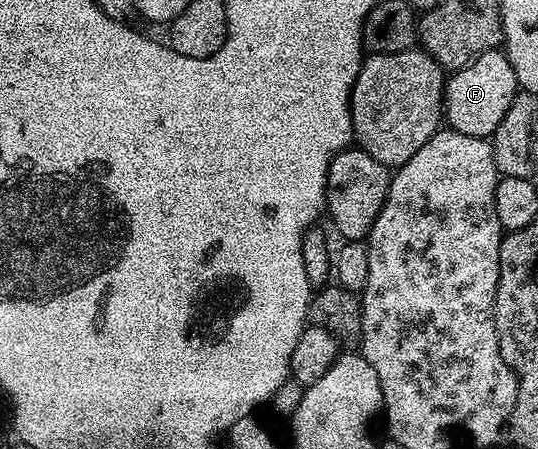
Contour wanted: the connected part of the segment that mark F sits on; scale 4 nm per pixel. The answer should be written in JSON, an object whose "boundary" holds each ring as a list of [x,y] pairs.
{"boundary":[[[504,49],[488,50],[479,55],[471,64],[464,66],[462,70],[454,70],[448,75],[445,83],[444,121],[448,129],[463,132],[463,136],[492,139],[495,128],[499,128],[503,116],[507,116],[507,108],[511,108],[511,100],[515,100],[517,93],[519,93],[519,87],[515,68],[511,68],[511,60],[505,55]]]}

